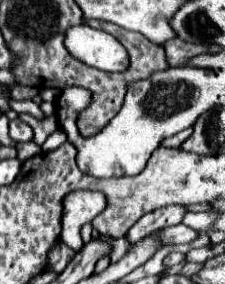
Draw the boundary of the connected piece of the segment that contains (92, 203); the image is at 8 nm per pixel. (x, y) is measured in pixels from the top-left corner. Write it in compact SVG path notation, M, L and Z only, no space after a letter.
M73 191L63 201L63 231L61 241L79 251L83 247L83 239L79 229L83 223L89 223L97 213L105 209L105 195L99 191Z

